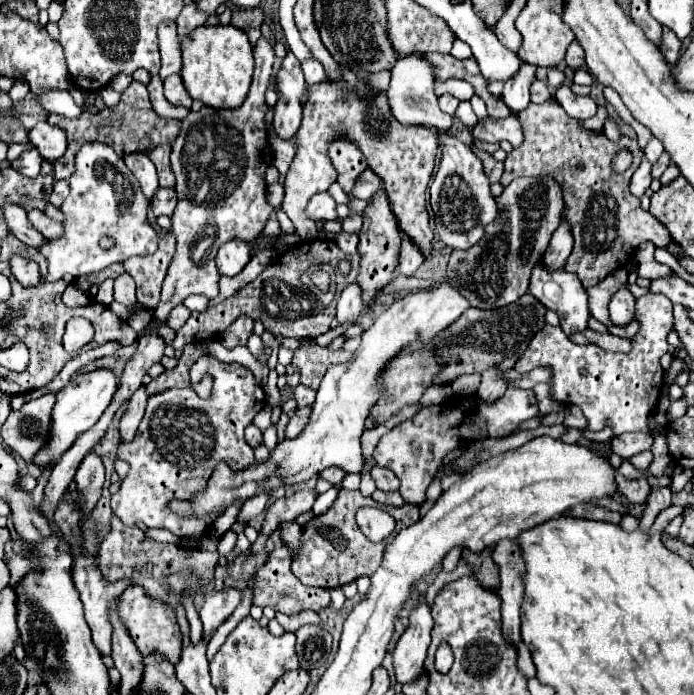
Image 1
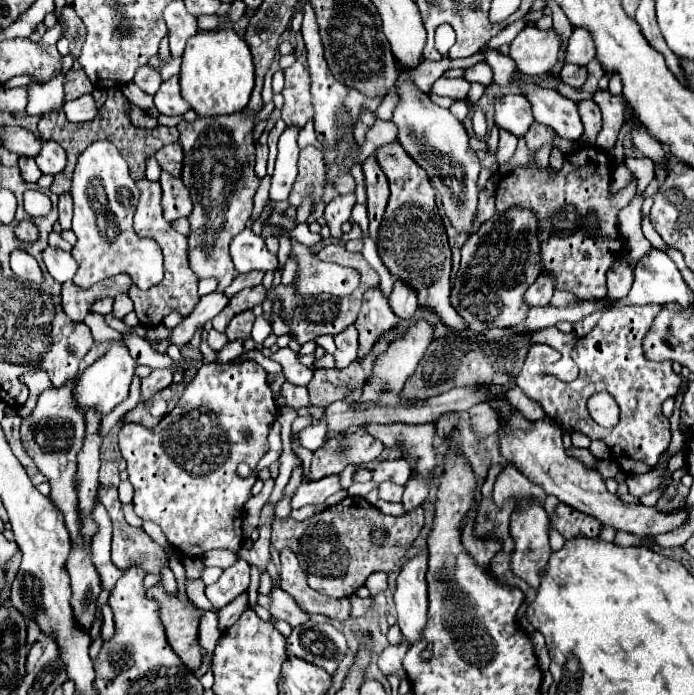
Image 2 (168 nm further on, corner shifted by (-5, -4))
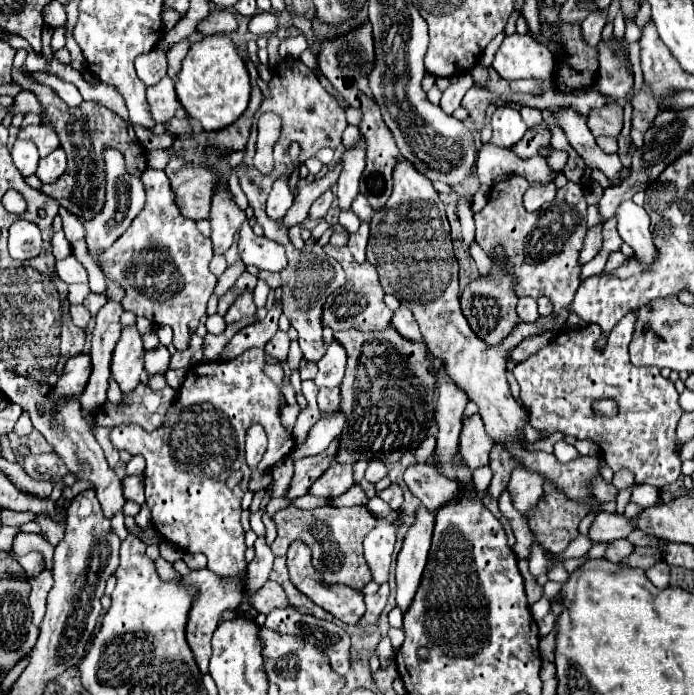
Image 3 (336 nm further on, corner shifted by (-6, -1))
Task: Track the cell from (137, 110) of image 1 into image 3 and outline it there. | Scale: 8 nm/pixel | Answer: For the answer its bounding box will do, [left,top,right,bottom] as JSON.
[12,67,147,219]

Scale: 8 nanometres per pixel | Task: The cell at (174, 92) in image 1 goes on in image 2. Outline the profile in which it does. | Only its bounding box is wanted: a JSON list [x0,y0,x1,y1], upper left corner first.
[154,76,190,116]

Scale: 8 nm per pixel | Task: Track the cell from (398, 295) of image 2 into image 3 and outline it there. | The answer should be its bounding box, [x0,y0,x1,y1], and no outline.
[391,307,423,341]

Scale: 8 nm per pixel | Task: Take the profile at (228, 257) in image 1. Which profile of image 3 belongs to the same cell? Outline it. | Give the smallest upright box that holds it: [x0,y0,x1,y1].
[239,223,287,271]

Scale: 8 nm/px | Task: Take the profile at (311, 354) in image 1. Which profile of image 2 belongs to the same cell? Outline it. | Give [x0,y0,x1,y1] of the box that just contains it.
[308,362,366,406]

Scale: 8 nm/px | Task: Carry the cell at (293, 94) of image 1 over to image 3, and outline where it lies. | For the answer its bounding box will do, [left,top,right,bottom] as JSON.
[267,175,293,219]

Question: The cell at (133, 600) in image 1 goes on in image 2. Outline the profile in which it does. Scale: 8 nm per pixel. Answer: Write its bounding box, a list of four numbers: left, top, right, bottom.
[148,584,204,670]

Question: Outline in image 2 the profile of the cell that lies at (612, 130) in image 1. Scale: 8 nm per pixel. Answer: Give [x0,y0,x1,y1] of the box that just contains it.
[610,164,634,194]

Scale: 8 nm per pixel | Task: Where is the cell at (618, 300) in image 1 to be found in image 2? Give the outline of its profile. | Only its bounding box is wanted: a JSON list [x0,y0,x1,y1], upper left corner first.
[606,258,634,298]

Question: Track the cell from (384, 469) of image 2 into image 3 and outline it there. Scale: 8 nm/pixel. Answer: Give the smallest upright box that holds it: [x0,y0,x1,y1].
[403,463,461,511]

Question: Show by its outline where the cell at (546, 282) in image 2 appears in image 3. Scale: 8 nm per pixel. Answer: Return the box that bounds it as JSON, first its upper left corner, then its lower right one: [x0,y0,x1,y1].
[517,297,539,321]

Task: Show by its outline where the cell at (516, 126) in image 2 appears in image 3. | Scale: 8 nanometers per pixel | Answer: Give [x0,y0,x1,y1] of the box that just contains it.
[491,105,527,147]

